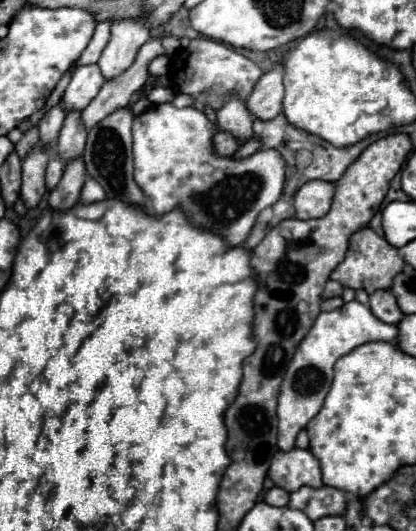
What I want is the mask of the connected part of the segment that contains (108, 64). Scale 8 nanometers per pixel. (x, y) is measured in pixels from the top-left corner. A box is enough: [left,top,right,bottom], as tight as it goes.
[98,18,152,80]

